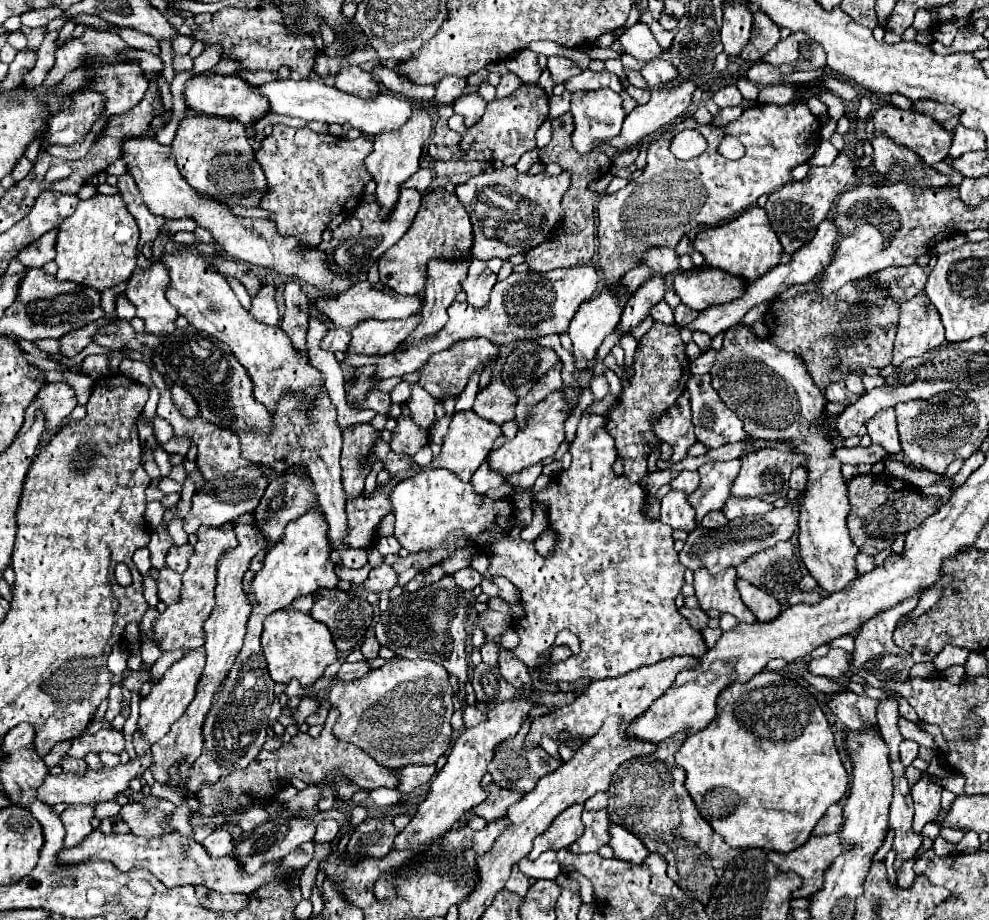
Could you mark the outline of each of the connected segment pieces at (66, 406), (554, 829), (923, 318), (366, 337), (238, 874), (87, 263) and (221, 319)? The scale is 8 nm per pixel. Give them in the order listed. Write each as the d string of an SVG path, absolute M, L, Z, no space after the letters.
M47 383L39 389L39 393L35 395L35 401L27 407L25 411L25 423L23 423L18 435L23 435L29 430L35 421L35 411L43 411L45 421L47 421L47 429L43 431L41 437L41 445L39 449L49 443L49 439L57 433L57 425L75 409L77 399L75 399L75 391L67 385L67 383Z
M571 805L571 809L559 813L559 817L555 817L555 821L551 823L551 829L535 837L533 849L527 857L537 859L547 849L565 849L571 843L575 843L577 837L583 835L581 813L583 813L583 805Z
M925 293L915 295L899 307L901 311L891 359L893 367L899 367L901 361L909 357L921 357L945 341L939 313L933 309Z
M419 311L403 321L367 319L351 331L353 339L349 351L363 355L387 355L395 351L395 345L403 343L419 323L421 323Z
M93 831L79 845L63 849L63 853L59 853L59 859L63 863L85 861L89 857L99 857L103 861L111 861L121 871L143 867L143 869L151 871L165 887L205 885L205 887L219 891L219 893L245 893L245 895L257 891L259 887L263 887L271 881L283 881L289 887L293 887L293 877L299 871L299 869L283 869L277 861L271 861L271 863L265 863L255 875L249 875L243 871L241 863L237 861L235 851L231 851L219 859L213 859L201 843L195 843L195 841L181 837L181 835L165 835L165 837L147 839L147 837L139 837L133 833L103 835L101 831Z
M93 195L87 201L79 201L73 215L69 215L57 237L59 281L75 281L79 285L91 285L93 289L107 289L127 281L137 265L139 227L133 215L123 205L119 195Z
M187 249L177 255L165 253L163 265L167 267L171 279L165 291L167 301L177 307L179 315L183 315L195 329L205 331L231 347L237 361L249 371L255 399L265 405L269 413L277 411L279 399L289 391L303 393L307 401L313 401L319 395L321 387L325 385L323 373L309 365L307 355L293 347L291 339L281 327L267 327L255 321L249 311L241 307L229 283L219 271L215 271L207 261L203 261L199 255L189 253Z

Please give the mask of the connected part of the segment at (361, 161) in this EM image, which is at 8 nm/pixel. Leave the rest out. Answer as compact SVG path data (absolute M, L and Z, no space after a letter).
M275 125L273 133L265 137L261 141L259 151L255 151L255 159L261 165L267 179L267 191L259 207L269 211L269 221L277 225L279 235L295 237L299 241L299 247L303 249L317 247L321 243L323 231L337 229L359 207L363 189L371 181L371 175L367 175L367 169L365 169L365 157L371 153L371 149L373 149L371 139L365 135L351 141L345 137L333 137L329 133L325 135L315 133L309 127L293 129L293 127Z

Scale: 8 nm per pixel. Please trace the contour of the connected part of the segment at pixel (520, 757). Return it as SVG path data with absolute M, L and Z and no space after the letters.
M531 721L523 723L517 737L511 737L511 739L503 741L503 745L495 749L495 755L493 755L493 761L487 767L487 773L491 773L493 783L497 787L515 789L515 791L521 791L521 793L529 793L541 777L545 777L547 773L553 773L563 763L561 759L555 759L555 757L547 755L539 745L533 747L533 749L525 749L525 735L527 735L529 727L531 727Z

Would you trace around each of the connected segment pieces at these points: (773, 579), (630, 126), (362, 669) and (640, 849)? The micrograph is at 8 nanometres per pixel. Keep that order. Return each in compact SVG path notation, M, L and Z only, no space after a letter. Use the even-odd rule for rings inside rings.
M789 541L747 557L737 567L737 575L765 593L771 593L777 601L787 601L797 591L797 583L803 577Z
M689 79L681 81L679 85L673 85L673 87L653 89L649 103L635 107L625 117L621 133L605 143L613 145L619 151L633 147L645 135L663 127L663 123L669 123L669 121L681 117L681 113L685 113L689 109L695 89L697 89L695 81L689 81Z
M361 661L361 663L343 663L341 665L341 671L337 675L339 681L351 681L351 679L359 679L363 675L367 675L373 667L367 663L367 661Z
M611 823L609 825L609 835L611 835L609 847L613 849L613 855L617 859L639 863L639 861L643 861L647 857L647 847L633 833L623 829L621 825Z

